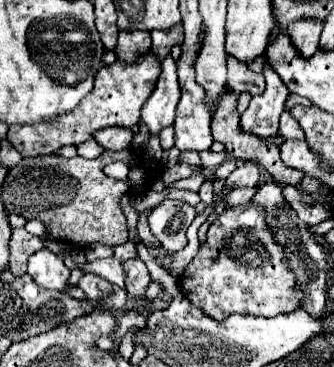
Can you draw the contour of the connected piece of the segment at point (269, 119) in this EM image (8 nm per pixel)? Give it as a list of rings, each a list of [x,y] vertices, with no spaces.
[[[264,65],[262,75],[266,77],[266,89],[264,93],[252,97],[250,107],[240,115],[240,125],[246,133],[270,139],[278,135],[278,119],[290,91],[270,65]]]

